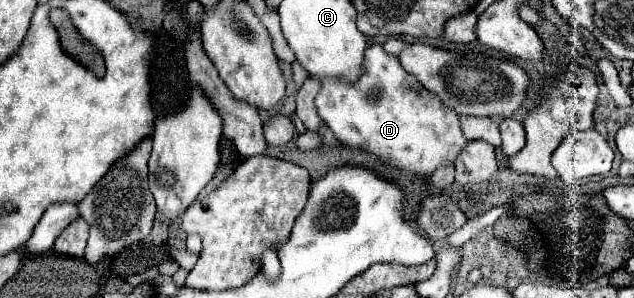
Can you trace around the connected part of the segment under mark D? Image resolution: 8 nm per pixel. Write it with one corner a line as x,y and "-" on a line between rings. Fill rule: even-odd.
371,45
365,51
363,73
355,83
323,79
315,107
335,137
351,147
363,147
395,167
429,177
439,165
455,161
467,139
461,133
457,113
427,91
415,77
403,71
395,55

